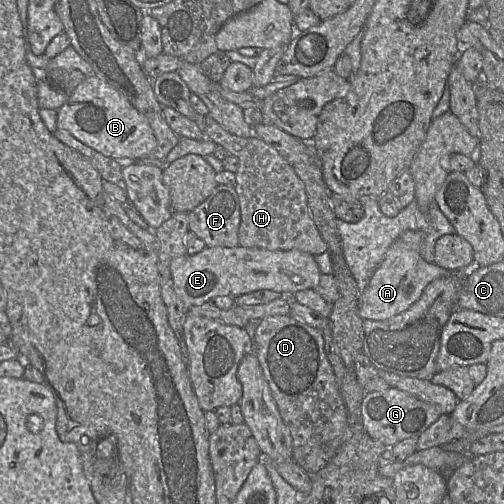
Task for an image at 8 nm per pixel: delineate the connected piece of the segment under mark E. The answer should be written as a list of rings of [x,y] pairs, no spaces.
[[[205,247],[194,254],[180,256],[170,264],[174,289],[180,299],[189,308],[208,302],[217,296],[232,298],[256,290],[272,290],[282,296],[293,296],[294,293],[314,289],[318,284],[321,271],[312,254],[291,250],[267,250],[236,247]]]

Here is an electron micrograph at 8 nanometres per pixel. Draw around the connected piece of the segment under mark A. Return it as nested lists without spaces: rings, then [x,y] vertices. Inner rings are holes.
[[[406,230],[389,247],[383,260],[376,268],[369,281],[361,288],[358,314],[362,319],[387,320],[402,313],[420,298],[429,283],[451,274],[451,271],[441,268],[435,263],[428,263],[421,257],[419,254],[419,247],[422,239],[423,233],[421,231]]]

